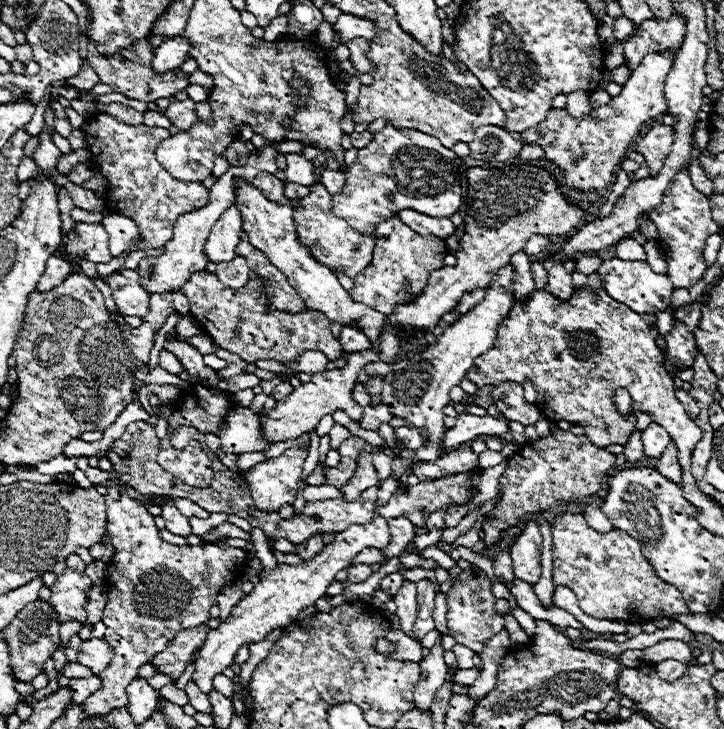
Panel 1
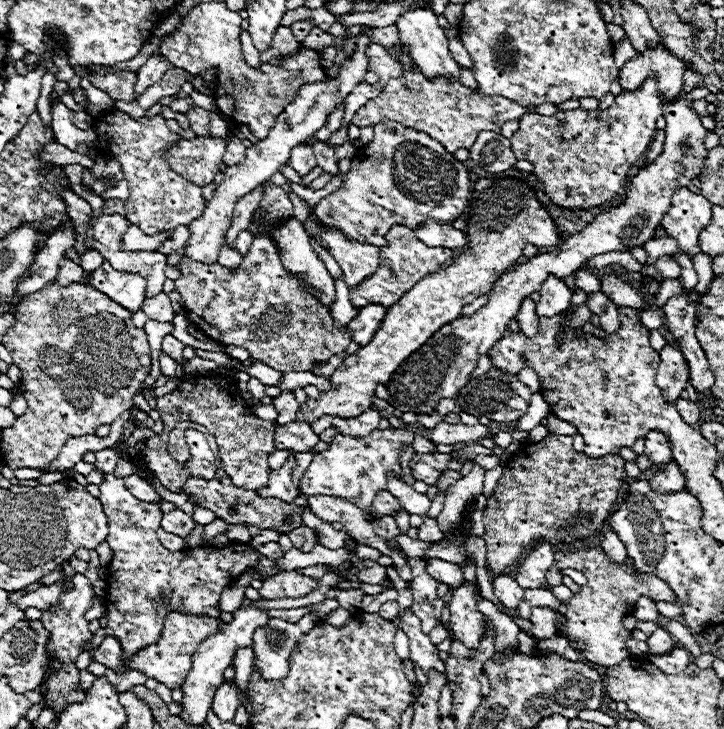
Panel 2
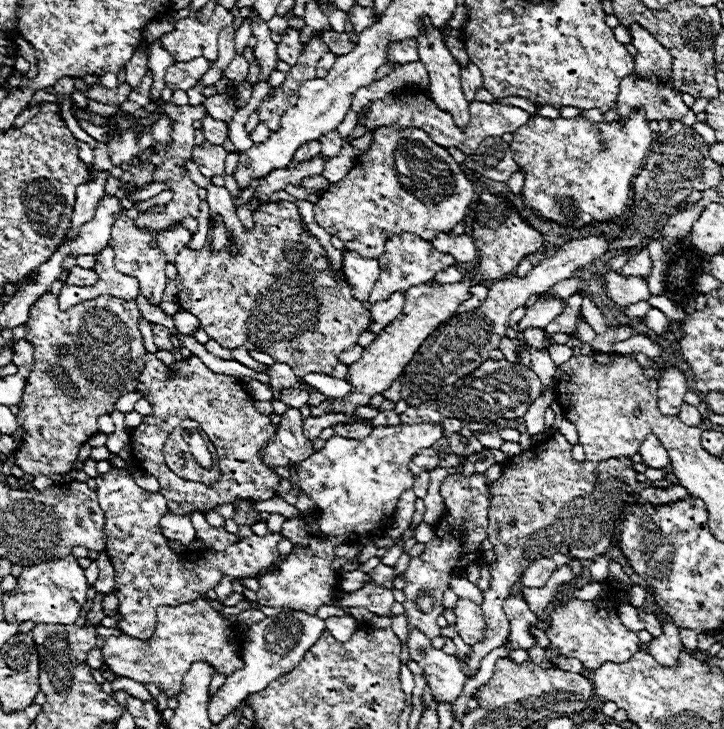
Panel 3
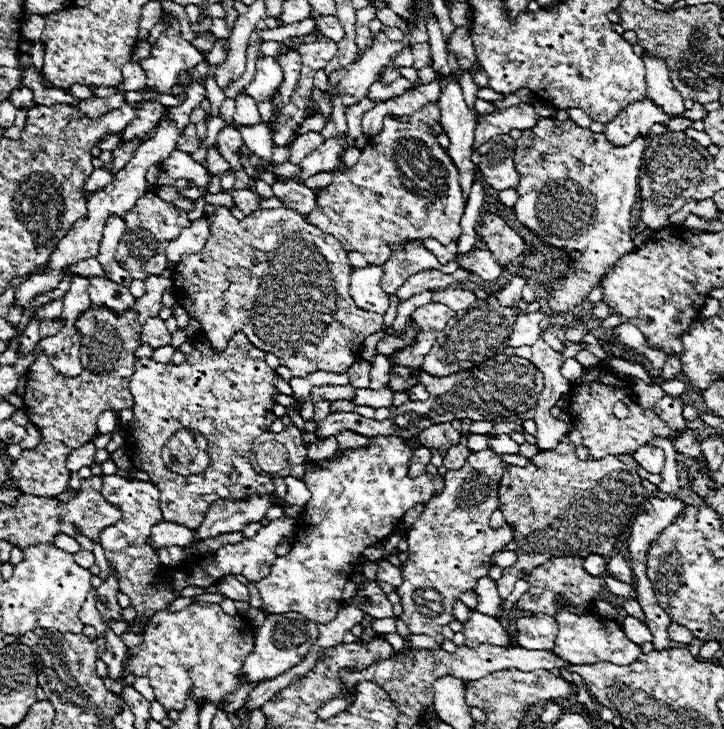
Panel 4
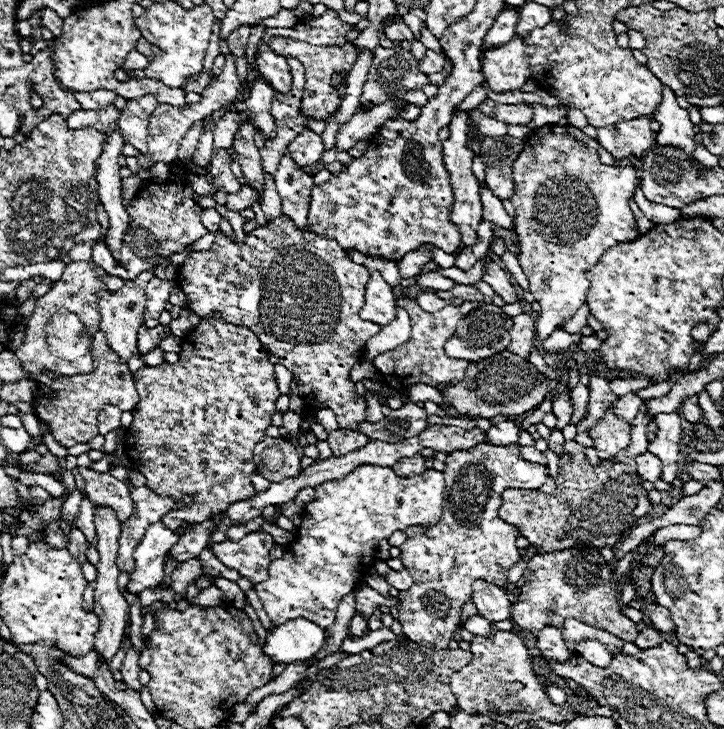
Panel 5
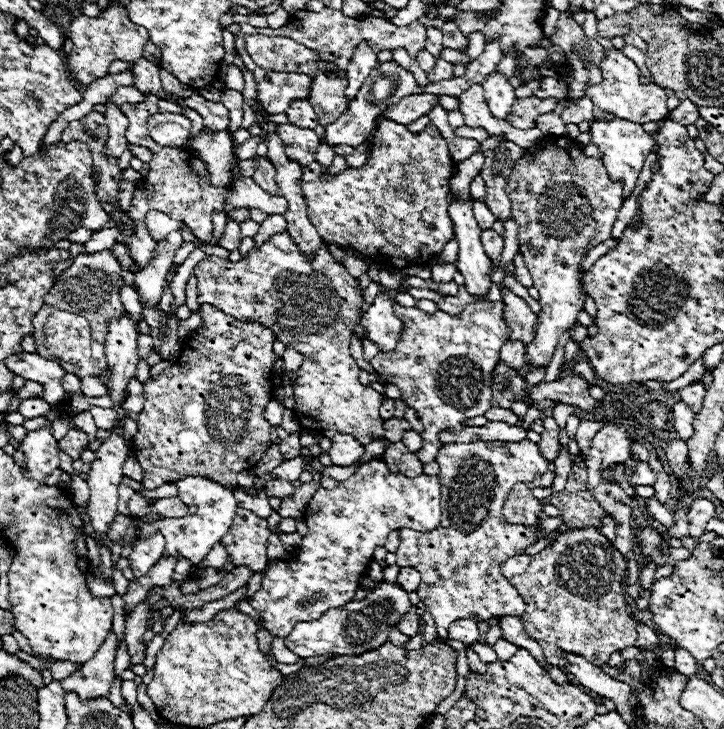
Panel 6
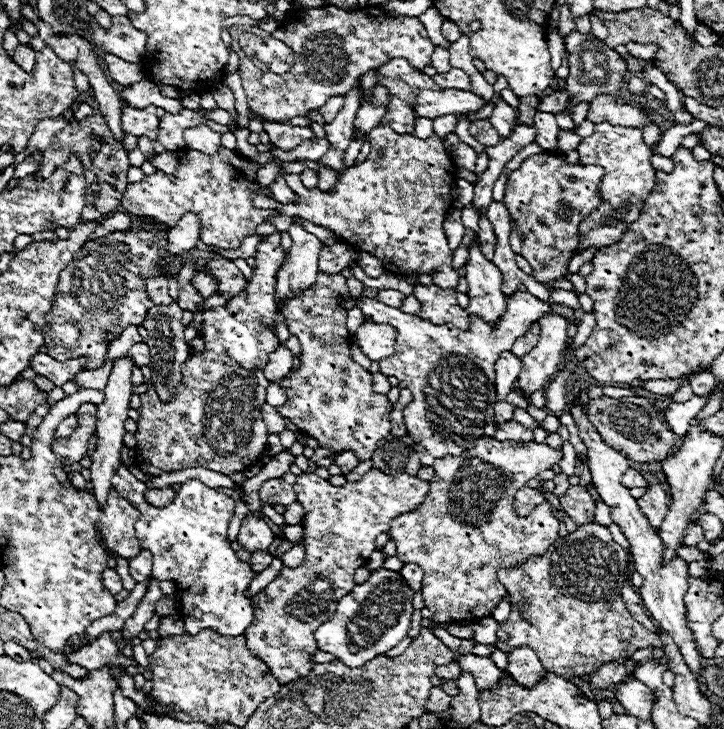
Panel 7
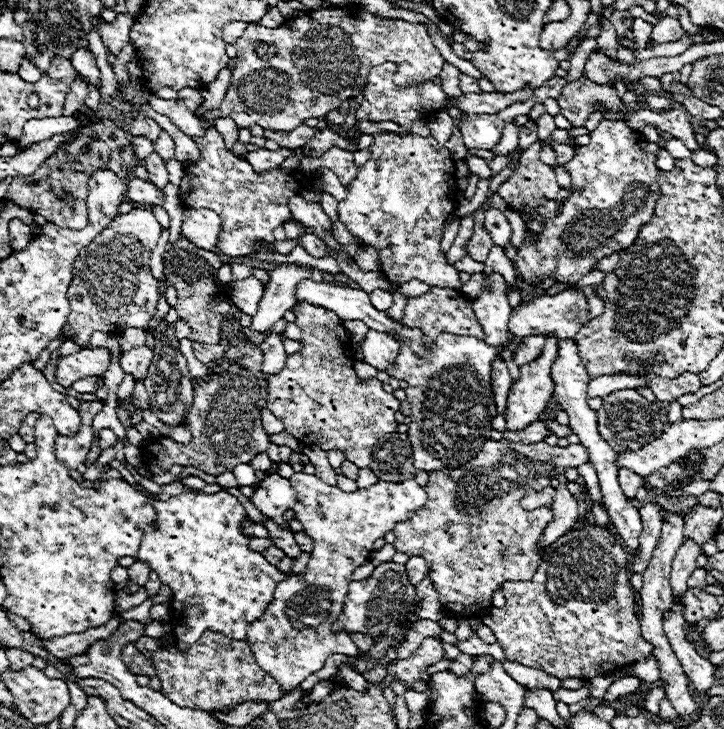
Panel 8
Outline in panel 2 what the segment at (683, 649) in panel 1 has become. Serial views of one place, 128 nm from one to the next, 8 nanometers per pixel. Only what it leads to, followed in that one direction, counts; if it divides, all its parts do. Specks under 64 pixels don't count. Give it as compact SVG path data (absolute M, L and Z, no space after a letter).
M656 628L656 632L648 638L648 656L656 656L656 654L664 654L664 652L672 652L672 648L676 646L674 638L670 636L670 632L666 632L664 628Z

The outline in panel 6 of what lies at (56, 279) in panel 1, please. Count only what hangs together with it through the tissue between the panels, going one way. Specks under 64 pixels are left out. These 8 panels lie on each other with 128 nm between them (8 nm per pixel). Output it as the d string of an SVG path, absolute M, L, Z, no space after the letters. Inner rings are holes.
M178 230L170 232L156 248L154 258L150 260L150 264L134 274L134 284L136 284L136 292L140 296L140 304L148 304L148 306L158 306L160 296L162 296L162 284L166 280L168 268L172 266L172 258L176 254L176 250L182 246L182 234ZM130 314L108 320L108 336L106 336L106 358L108 366L112 368L110 378L110 396L114 402L124 402L122 394L128 386L128 380L136 372L138 352L136 352L136 338L138 326L130 320Z

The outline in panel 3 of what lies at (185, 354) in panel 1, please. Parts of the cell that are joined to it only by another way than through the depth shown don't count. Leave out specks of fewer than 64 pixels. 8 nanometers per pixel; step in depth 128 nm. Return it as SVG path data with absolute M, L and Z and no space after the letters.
M152 324L152 332L154 332L154 344L158 346L158 350L174 350L170 328L160 326L160 324Z

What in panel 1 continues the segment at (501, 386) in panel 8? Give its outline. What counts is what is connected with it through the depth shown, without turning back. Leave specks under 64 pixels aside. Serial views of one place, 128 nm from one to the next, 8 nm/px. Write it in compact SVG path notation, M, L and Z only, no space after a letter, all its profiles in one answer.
M550 256L544 258L544 268L548 272L548 284L546 290L556 296L558 300L568 300L574 294L574 286L572 286L572 274L566 272L562 262L554 262L550 260Z

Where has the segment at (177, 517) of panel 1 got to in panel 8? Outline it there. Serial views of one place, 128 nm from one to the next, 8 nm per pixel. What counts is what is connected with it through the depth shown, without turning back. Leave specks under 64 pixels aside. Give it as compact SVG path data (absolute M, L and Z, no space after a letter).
M136 560L136 562L128 568L128 576L130 576L136 584L140 584L140 586L146 584L148 574L150 574L150 566L144 564L144 562L140 562L140 560Z

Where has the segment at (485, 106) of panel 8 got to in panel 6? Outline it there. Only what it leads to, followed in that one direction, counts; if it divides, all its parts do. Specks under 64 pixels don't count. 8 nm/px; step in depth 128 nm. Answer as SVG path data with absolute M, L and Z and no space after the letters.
M432 94L406 96L404 100L400 100L400 104L392 104L392 108L388 108L388 112L384 112L384 116L380 116L380 120L392 120L392 122L408 126L416 118L424 116L436 104L438 104L438 98Z

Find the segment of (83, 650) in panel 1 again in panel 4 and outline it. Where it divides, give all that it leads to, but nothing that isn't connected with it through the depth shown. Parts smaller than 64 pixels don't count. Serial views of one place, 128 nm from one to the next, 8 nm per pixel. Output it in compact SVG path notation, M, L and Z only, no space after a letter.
M194 602L180 612L158 610L144 630L144 638L136 648L126 654L132 660L124 666L128 674L144 676L156 692L156 700L168 710L182 710L188 690L194 688L198 706L206 700L218 704L228 692L240 688L236 674L240 672L246 656L254 650L254 630L240 614L228 616L220 604Z

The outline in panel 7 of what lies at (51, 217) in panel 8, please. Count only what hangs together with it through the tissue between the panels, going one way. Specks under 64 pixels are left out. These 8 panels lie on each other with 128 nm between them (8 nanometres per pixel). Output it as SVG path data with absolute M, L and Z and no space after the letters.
M90 114L78 122L70 122L64 130L56 132L48 150L44 152L42 166L36 174L50 176L60 164L68 160L68 154L76 152L84 162L84 176L86 176L86 196L88 196L88 208L82 210L82 220L98 220L118 210L126 182L126 172L130 168L128 154L122 146L122 142L116 142L110 134L110 128L106 120L100 114Z

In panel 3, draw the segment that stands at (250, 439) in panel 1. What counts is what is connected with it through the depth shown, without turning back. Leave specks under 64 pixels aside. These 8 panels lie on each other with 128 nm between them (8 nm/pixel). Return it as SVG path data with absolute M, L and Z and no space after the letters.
M324 414L324 416L318 416L318 418L308 416L302 424L302 430L304 430L304 436L308 440L316 440L324 428L330 428L338 422L348 422L348 420L356 420L356 418L348 418L344 414Z

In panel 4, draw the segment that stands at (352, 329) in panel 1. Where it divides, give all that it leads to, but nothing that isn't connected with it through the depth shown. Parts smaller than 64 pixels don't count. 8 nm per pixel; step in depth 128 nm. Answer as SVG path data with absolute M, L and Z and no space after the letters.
M458 268L454 274L442 274L442 272L418 272L416 276L412 276L408 282L404 282L398 290L396 290L396 298L400 302L424 292L424 290L434 290L434 288L442 288L446 290L448 286L464 280L468 276L468 270Z

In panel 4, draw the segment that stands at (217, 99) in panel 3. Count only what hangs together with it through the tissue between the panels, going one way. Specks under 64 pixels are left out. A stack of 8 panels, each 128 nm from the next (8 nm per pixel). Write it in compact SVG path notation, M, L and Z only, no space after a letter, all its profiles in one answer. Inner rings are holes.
M226 98L219 109L219 114L222 120L224 120L227 124L231 124L234 122L234 111L235 111L235 101L234 100L228 100ZM258 120L254 126L236 126L238 132L242 134L242 140L246 142L248 150L254 152L262 164L268 164L270 162L270 154L274 150L274 144L272 144L272 130L268 128L268 124L264 120Z

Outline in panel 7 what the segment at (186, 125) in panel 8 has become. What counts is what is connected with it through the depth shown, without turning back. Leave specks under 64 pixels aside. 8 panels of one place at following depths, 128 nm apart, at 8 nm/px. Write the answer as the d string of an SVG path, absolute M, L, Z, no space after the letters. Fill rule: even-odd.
M142 80L142 82L136 82L132 86L124 86L120 90L120 98L134 106L134 108L146 108L150 104L158 106L158 108L164 108L166 112L178 112L182 108L180 100L174 100L174 98L166 98L160 94L160 90L148 82L148 80ZM206 124L190 128L190 130L184 132L186 150L198 150L198 152L214 156L218 152L218 148L220 148L220 136L222 136L222 132L214 132Z

